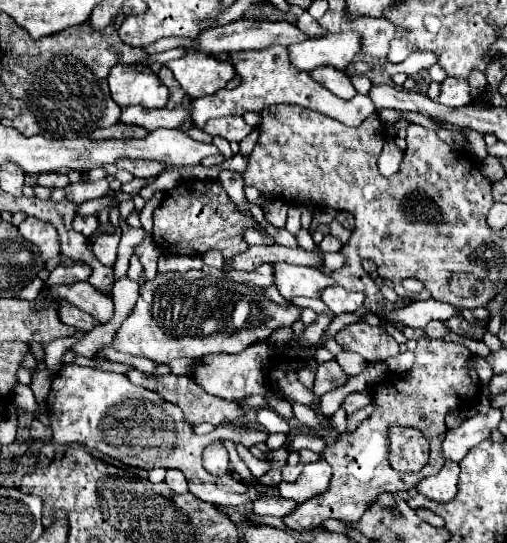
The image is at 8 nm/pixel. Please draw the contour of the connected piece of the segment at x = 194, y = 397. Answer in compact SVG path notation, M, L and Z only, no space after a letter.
M132 369L128 373L128 379L134 383L134 385L140 385L140 387L146 387L154 393L158 393L162 399L178 405L186 417L186 421L190 425L200 425L200 423L212 423L214 427L222 425L222 423L240 423L240 417L244 415L244 409L238 405L238 403L232 403L232 401L226 401L226 399L220 399L220 397L214 397L214 395L208 395L200 385L194 383L194 379L186 377L186 375L146 375L142 371L136 371Z

